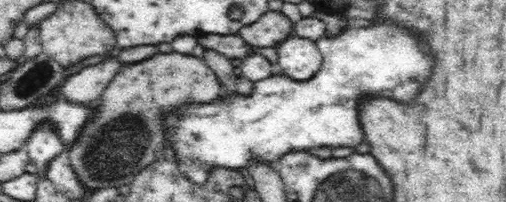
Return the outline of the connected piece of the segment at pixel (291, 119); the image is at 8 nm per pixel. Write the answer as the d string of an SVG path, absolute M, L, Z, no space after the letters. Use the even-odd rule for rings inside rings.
M392 21L359 22L331 38L324 35L317 41L323 60L320 71L312 79L296 83L286 75L272 74L268 79L252 83L254 91L248 97L230 95L204 105L190 103L164 119L166 143L174 149L178 167L186 179L200 185L206 183L212 167L242 169L254 161L266 161L268 165L274 165L274 161L278 161L288 151L310 151L316 147L358 147L364 143L364 133L358 119L358 101L362 97L380 95L396 99L398 103L412 103L410 99L420 93L420 87L432 75L434 59L430 55L430 47Z

